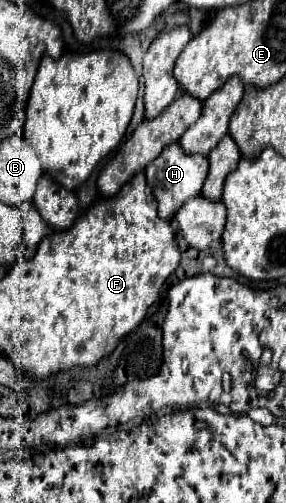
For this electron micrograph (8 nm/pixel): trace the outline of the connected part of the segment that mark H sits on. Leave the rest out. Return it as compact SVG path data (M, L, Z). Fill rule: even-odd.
M169 144L155 160L145 168L145 176L149 180L149 186L153 188L153 196L159 204L159 216L163 220L171 220L177 214L177 208L189 198L195 198L201 194L203 182L207 178L207 156L191 156L181 150L181 146Z

